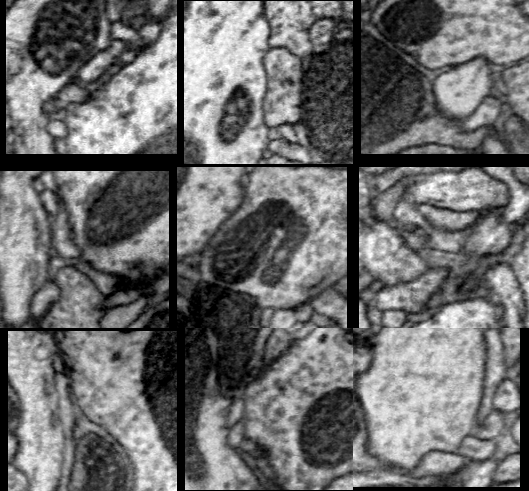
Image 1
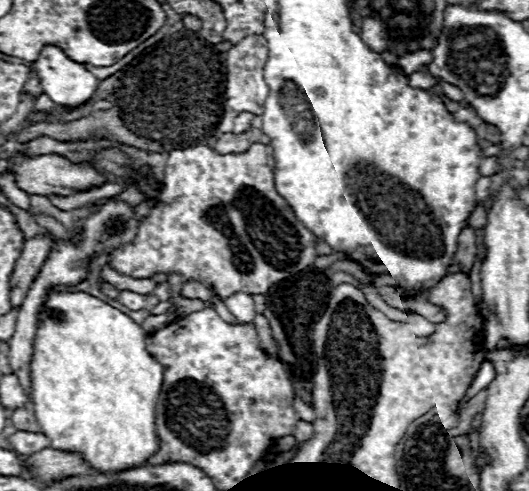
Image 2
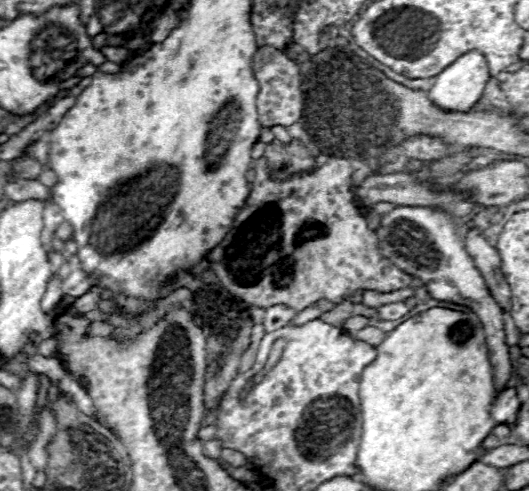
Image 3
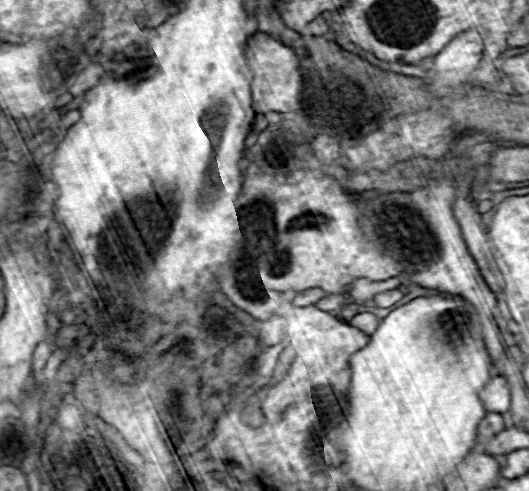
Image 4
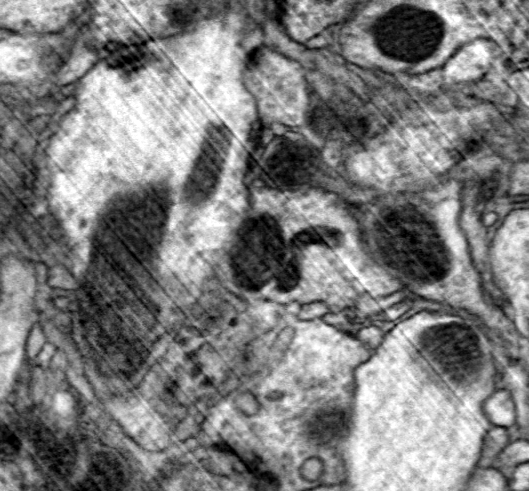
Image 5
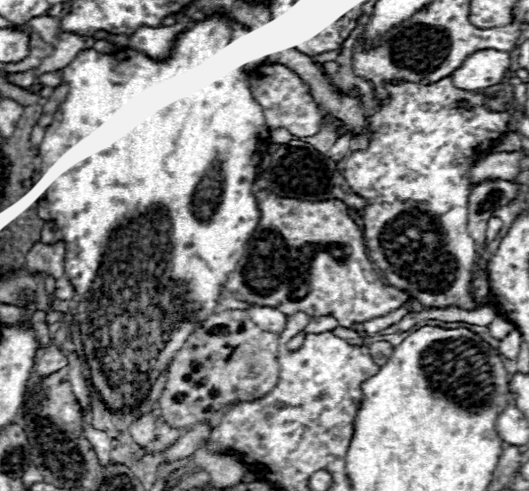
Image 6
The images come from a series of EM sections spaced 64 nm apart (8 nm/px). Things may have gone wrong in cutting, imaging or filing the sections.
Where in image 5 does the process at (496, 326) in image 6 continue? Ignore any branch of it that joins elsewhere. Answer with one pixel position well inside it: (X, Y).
(498, 324)

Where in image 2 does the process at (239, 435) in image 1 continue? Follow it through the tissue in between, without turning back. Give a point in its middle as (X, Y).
(302, 432)

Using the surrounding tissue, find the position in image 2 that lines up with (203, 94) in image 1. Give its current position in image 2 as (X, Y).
(337, 106)

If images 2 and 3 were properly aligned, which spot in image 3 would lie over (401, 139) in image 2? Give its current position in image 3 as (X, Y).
(132, 127)

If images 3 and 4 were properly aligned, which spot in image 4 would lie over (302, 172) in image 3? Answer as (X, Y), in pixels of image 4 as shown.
(296, 159)

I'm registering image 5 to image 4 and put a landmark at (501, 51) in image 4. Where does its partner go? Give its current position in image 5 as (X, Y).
(507, 64)

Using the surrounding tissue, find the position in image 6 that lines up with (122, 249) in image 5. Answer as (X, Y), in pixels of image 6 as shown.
(128, 257)

